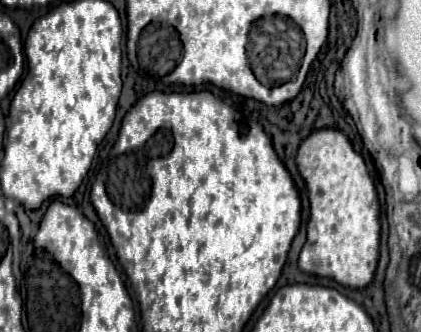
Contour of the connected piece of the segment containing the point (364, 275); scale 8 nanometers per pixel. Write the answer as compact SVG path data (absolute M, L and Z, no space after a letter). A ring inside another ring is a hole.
M337 128L311 132L299 146L297 168L305 178L311 202L307 242L299 256L299 268L309 274L333 278L343 286L365 288L375 274L380 246L380 204L373 179L363 158Z

